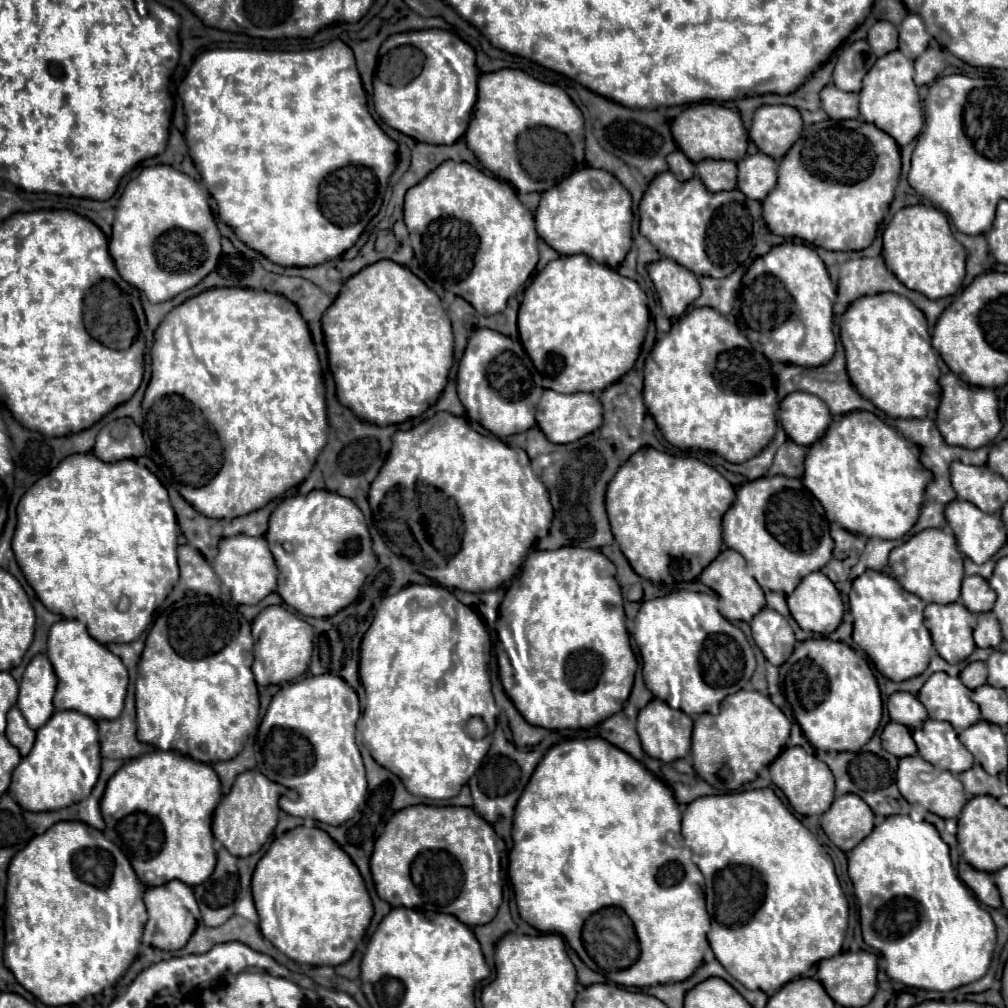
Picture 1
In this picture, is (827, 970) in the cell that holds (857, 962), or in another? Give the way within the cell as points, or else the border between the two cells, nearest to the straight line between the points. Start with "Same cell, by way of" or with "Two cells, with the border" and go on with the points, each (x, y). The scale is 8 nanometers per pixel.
Same cell, by way of (841, 960)

